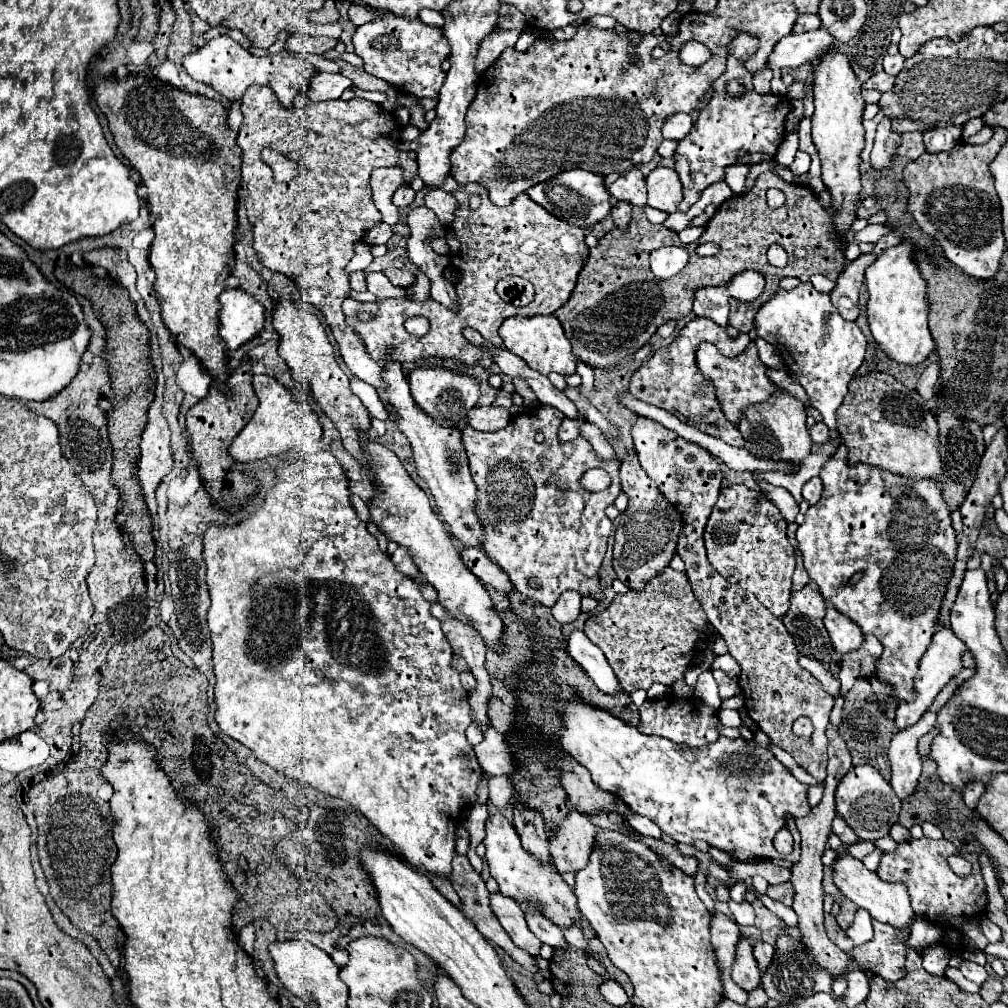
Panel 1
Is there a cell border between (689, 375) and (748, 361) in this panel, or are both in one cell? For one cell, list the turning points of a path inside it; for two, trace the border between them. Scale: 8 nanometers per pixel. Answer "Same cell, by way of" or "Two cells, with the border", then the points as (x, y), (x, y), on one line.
Two cells, with the border (730, 422), (720, 409), (714, 386), (698, 369), (696, 349), (702, 341), (709, 341), (725, 356), (730, 358), (743, 353), (751, 341)

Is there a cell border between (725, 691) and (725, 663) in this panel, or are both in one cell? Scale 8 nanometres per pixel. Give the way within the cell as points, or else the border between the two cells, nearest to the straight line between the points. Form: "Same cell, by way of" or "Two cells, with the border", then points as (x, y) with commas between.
Two cells, with the border (713, 672), (715, 670), (724, 671), (724, 673), (726, 673), (728, 677), (737, 680)

